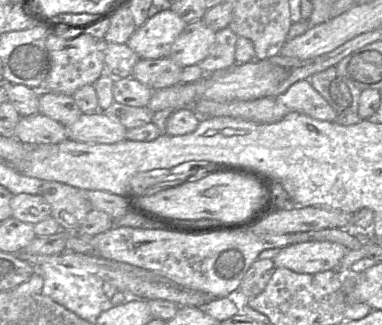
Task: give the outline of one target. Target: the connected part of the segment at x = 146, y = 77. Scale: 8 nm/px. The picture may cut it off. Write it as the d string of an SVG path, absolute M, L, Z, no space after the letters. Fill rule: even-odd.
M169 57L141 59L133 68L132 78L152 90L163 89L180 83L182 69Z

